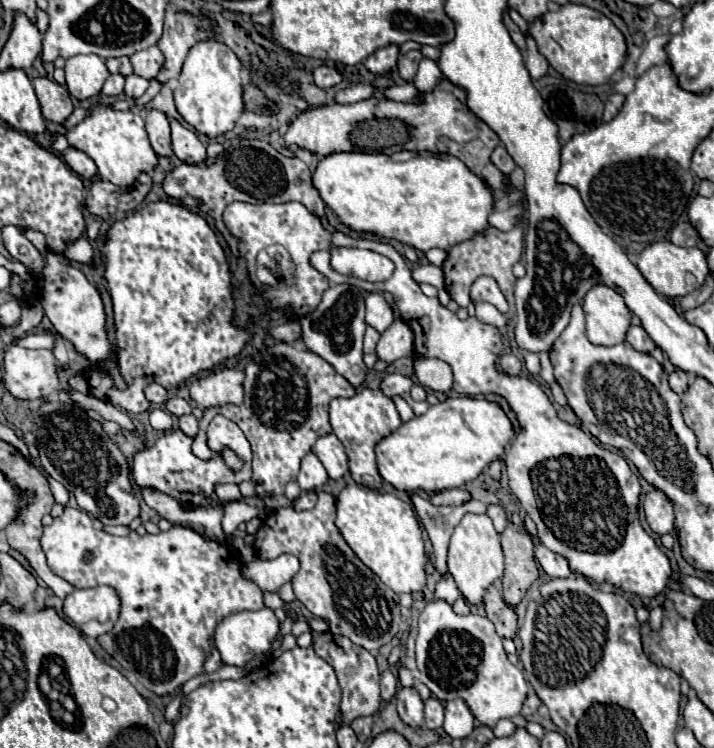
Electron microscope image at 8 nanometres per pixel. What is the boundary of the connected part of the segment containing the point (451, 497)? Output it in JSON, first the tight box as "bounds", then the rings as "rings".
{"bounds":[430,489,470,505],"rings":[[[450,489],[450,491],[442,491],[442,493],[432,495],[430,503],[434,503],[434,505],[460,505],[468,499],[470,499],[470,495],[464,489]]]}

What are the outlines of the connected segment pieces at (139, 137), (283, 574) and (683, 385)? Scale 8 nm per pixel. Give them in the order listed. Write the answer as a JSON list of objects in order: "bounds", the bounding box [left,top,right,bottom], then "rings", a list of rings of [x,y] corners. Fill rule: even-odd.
[{"bounds":[66,103,158,187],"rings":[[[96,103],[74,129],[66,133],[68,143],[84,151],[98,167],[98,175],[120,187],[130,187],[142,171],[152,171],[158,163],[158,155],[148,141],[144,119],[134,111],[116,111],[106,103]]]},{"bounds":[242,555,300,591],"rings":[[[280,555],[272,561],[254,559],[242,567],[242,573],[246,579],[254,581],[262,591],[278,591],[280,585],[286,581],[292,581],[292,577],[298,573],[300,561],[296,555]]]},{"bounds":[670,369,688,395],"rings":[[[676,369],[674,373],[670,373],[670,389],[674,391],[674,393],[678,393],[678,395],[682,395],[686,389],[688,389],[688,375],[684,373],[684,371],[680,371],[680,369]]]}]

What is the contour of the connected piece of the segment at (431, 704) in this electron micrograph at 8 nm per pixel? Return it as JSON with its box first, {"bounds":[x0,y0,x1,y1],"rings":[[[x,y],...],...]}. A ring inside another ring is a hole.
{"bounds":[424,697,444,729],"rings":[[[436,697],[426,699],[426,707],[424,707],[424,721],[428,729],[438,729],[444,723],[444,705],[442,701],[438,701]]]}

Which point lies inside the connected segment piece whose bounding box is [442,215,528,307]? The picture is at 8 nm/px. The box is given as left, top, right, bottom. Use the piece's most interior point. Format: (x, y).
(493, 253)

